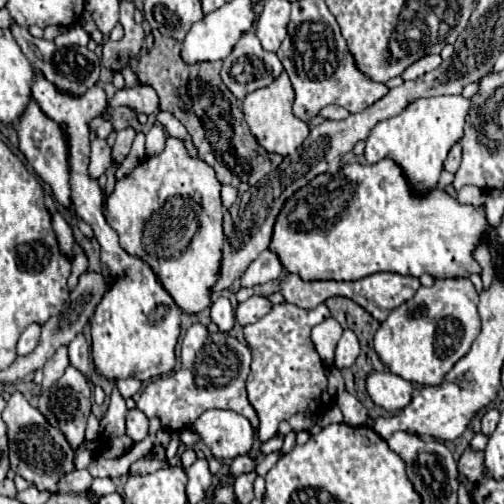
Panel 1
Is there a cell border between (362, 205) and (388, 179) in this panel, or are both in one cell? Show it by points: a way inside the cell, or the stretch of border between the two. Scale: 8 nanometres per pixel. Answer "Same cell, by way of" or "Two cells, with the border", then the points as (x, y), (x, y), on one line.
Same cell, by way of (370, 179), (386, 172)

